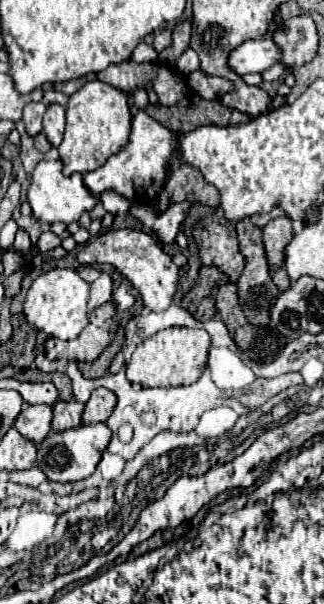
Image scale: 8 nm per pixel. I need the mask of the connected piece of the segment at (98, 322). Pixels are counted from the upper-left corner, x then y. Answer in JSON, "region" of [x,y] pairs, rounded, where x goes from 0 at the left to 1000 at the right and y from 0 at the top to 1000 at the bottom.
{"region":[[[324,500],[299,513],[275,517],[275,536],[231,563],[148,560],[136,571],[142,591],[154,596],[201,593],[213,598],[287,599],[343,566],[349,530],[355,507],[343,500]]]}

